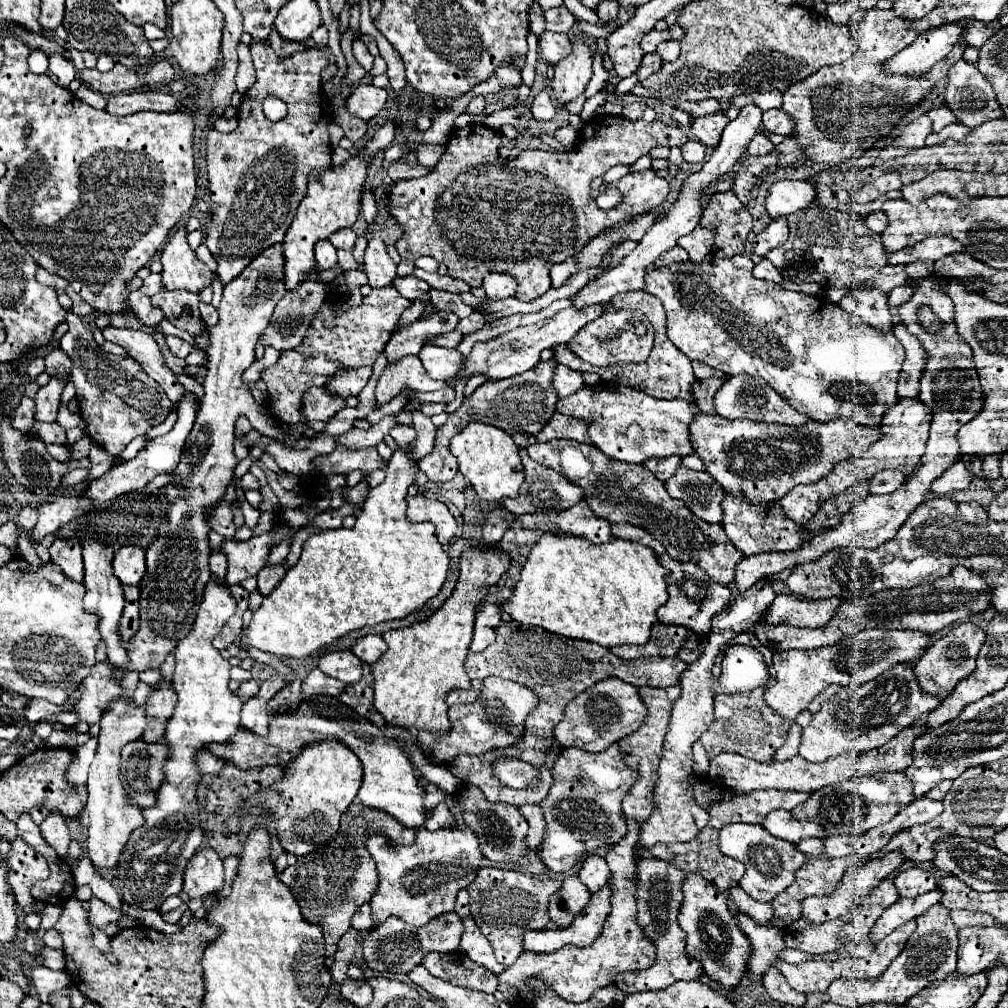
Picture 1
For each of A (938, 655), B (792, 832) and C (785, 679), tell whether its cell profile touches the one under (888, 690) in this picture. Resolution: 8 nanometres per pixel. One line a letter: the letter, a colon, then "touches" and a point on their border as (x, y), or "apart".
A: touches (921, 686)
B: apart
C: touches (877, 675)

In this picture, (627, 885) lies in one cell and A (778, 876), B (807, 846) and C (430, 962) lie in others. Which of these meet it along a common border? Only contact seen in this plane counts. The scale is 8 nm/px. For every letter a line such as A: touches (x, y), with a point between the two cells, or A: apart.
A: apart
B: apart
C: touches (497, 982)

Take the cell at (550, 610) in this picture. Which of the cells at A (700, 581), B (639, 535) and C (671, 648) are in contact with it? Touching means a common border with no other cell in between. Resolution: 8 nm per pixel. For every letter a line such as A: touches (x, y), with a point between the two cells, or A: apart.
A: touches (665, 583)
B: touches (639, 543)
C: touches (635, 644)

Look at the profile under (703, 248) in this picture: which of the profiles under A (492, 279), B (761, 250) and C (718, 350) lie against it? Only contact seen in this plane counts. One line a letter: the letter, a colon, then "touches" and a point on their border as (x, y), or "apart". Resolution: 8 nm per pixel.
A: apart
B: apart
C: touches (699, 260)

